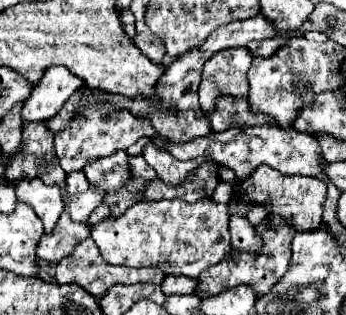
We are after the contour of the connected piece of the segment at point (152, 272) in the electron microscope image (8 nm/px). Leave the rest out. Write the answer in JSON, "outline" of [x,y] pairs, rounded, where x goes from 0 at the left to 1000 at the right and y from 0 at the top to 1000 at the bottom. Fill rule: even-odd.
{"outline":[[[266,752],[231,765],[220,778],[220,790],[208,797],[208,810],[197,810],[191,822],[179,822],[168,841],[162,841],[162,898],[168,905],[202,905],[202,898],[220,898],[231,905],[237,917],[249,917],[266,943],[289,949],[324,905],[335,898],[353,898],[353,905],[387,905],[387,898],[445,898],[445,905],[462,905],[474,892],[474,867],[451,848],[416,848],[416,854],[382,854],[382,848],[329,848],[329,841],[312,841],[306,829],[295,829],[295,810],[283,803],[283,784],[272,778]]]}

